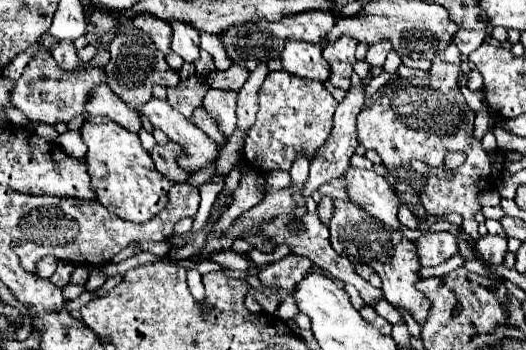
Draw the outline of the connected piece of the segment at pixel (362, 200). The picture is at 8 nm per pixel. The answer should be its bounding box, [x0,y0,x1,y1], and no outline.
[342,166,402,229]

